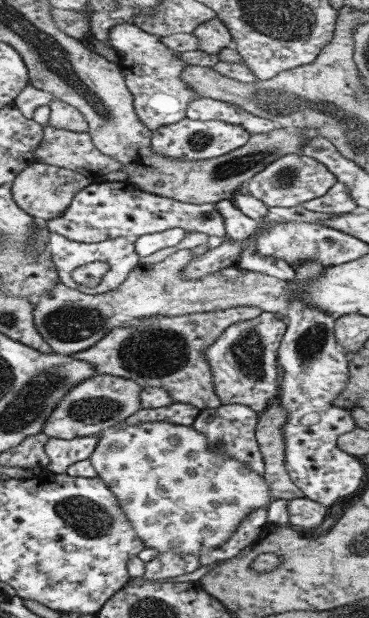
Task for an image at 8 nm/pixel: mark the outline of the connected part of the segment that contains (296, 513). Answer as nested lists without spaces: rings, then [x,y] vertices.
[[[303,496],[289,497],[287,509],[289,525],[298,525],[306,529],[318,527],[328,513],[328,507]]]

